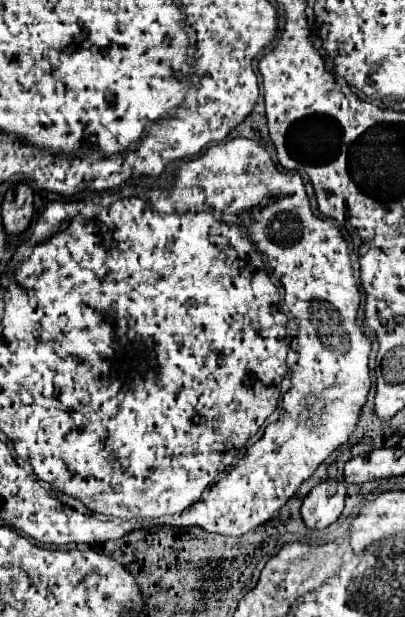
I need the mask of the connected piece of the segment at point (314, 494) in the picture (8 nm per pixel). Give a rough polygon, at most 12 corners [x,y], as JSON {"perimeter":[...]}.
{"perimeter":[[324,479],[304,497],[306,527],[324,529],[344,509],[348,485]]}

